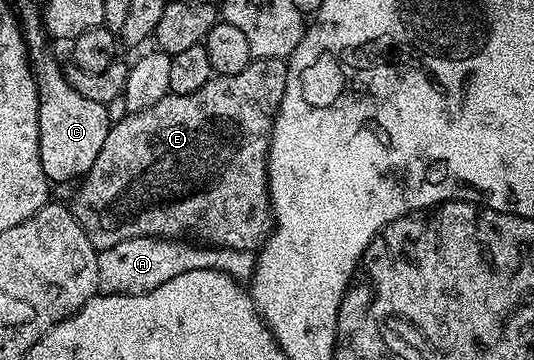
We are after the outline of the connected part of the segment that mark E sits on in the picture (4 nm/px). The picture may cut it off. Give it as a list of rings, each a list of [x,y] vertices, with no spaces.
[[[262,59],[252,61],[242,72],[237,74],[221,74],[214,76],[198,92],[174,94],[169,92],[152,107],[136,113],[128,113],[120,122],[111,123],[108,127],[106,144],[102,144],[102,152],[98,152],[98,160],[89,168],[82,181],[75,187],[76,195],[70,201],[72,214],[80,221],[90,244],[97,252],[106,248],[114,248],[114,244],[122,244],[122,240],[135,238],[175,238],[187,235],[189,230],[193,239],[209,246],[225,246],[235,250],[259,251],[268,241],[272,233],[272,201],[268,195],[268,149],[272,143],[272,124],[278,108],[282,104],[282,96],[286,92],[286,76],[288,64],[285,59]]]

